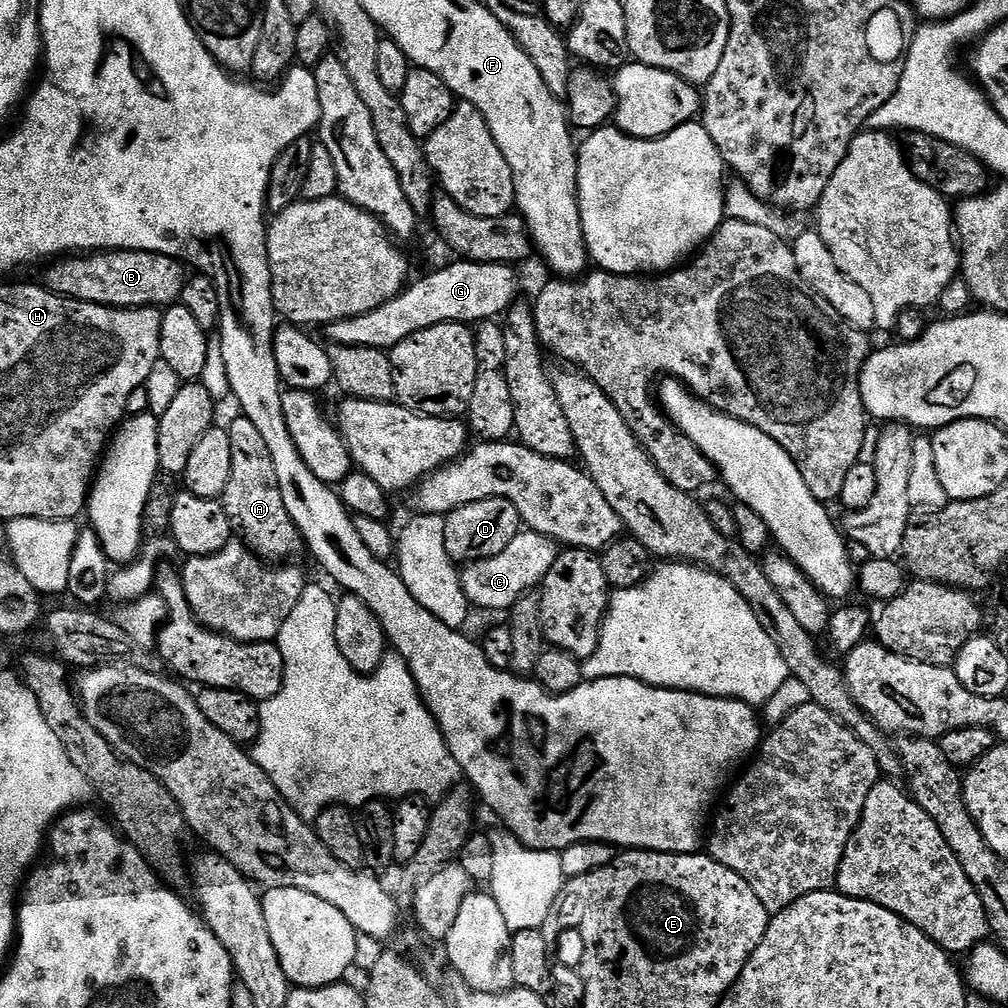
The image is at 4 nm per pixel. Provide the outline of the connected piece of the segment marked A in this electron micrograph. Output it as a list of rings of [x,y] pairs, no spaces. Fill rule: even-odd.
[[[242,414],[237,415],[233,424],[227,425],[230,434],[230,482],[226,482],[226,490],[222,503],[226,514],[232,520],[233,529],[242,535],[243,543],[255,555],[265,562],[280,562],[283,556],[296,556],[305,551],[300,531],[294,526],[290,514],[286,514],[286,506],[282,502],[282,490],[278,486],[278,478],[274,474],[274,461],[270,458],[270,449],[266,446],[261,432]]]

